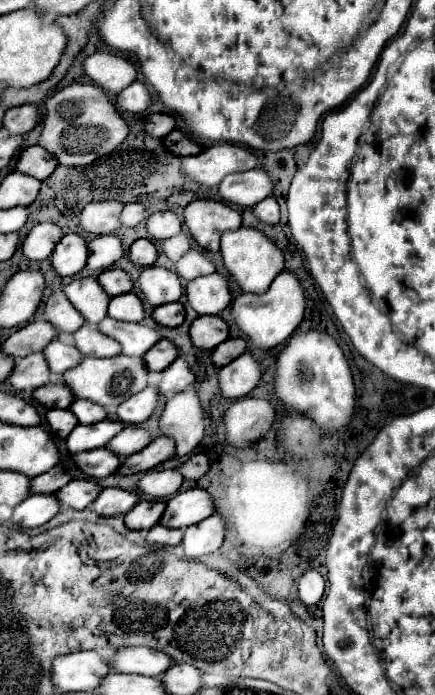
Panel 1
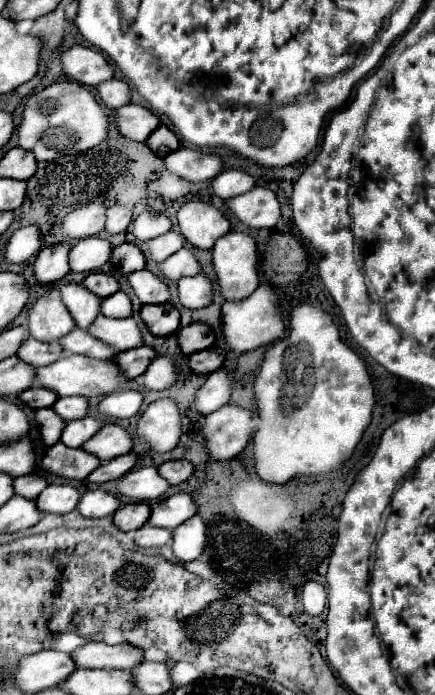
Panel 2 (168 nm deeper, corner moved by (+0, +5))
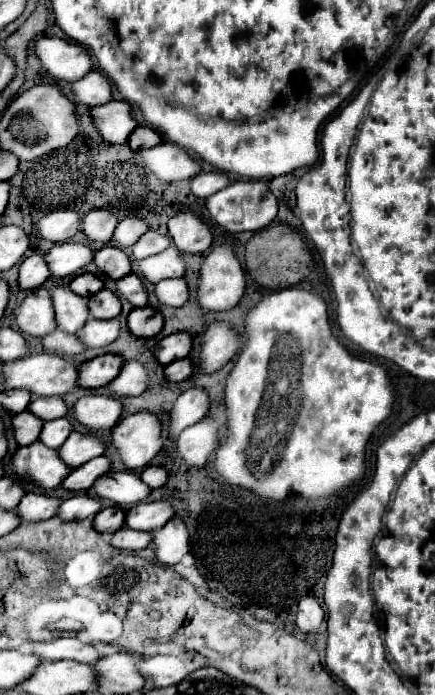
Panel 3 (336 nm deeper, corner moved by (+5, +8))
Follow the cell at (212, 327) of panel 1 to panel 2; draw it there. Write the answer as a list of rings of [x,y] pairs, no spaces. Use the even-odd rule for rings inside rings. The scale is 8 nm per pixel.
[[[192,322],[186,328],[178,330],[178,342],[184,354],[194,354],[200,350],[206,350],[214,344],[216,336],[212,328],[204,322]]]

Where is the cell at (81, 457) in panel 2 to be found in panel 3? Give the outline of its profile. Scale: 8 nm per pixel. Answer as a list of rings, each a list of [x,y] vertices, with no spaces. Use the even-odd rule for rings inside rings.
[[[39,441],[19,447],[11,457],[11,467],[15,475],[35,481],[41,489],[55,489],[71,471],[63,461],[59,461],[55,449],[49,449]]]

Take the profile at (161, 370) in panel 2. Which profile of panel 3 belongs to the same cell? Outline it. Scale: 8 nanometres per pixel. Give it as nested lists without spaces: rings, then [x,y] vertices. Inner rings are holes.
[[[125,361],[119,375],[107,385],[115,397],[135,397],[147,389],[147,371],[139,361]]]

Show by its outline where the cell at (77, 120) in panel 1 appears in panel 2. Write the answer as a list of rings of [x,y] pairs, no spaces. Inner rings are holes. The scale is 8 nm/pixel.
[[[56,82],[26,100],[22,124],[18,126],[20,148],[34,152],[38,160],[54,160],[68,154],[86,152],[108,138],[110,118],[94,94],[78,82]]]

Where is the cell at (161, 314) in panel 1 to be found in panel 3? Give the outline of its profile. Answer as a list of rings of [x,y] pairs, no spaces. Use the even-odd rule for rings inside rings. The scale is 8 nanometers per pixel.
[[[137,307],[127,317],[129,331],[135,337],[155,337],[163,327],[163,317],[155,307]]]

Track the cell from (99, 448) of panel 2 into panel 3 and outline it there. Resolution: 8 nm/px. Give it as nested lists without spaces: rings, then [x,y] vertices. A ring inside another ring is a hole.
[[[71,433],[67,441],[59,447],[59,457],[69,465],[71,469],[79,467],[81,463],[87,463],[93,457],[99,457],[105,453],[103,441],[99,441],[93,435],[83,435],[83,433]]]

